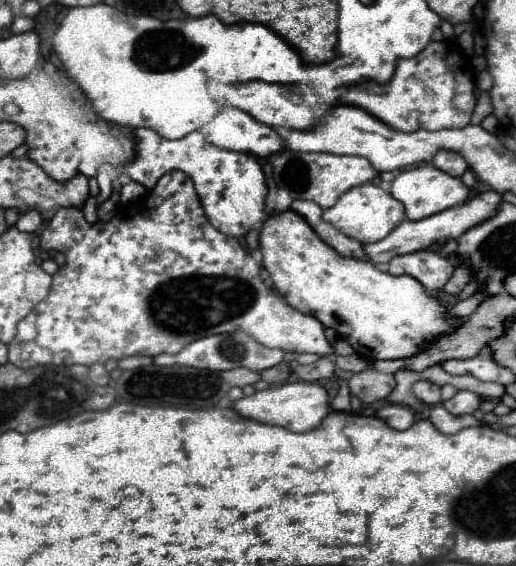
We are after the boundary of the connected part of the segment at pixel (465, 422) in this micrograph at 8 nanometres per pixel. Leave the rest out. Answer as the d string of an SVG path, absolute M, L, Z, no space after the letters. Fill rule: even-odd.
M437 404L437 406L431 408L429 420L431 420L431 424L433 424L439 432L443 432L443 434L457 434L457 432L463 430L463 428L483 424L483 422L479 422L475 416L469 416L469 414L467 414L467 416L453 416L453 414L449 414L441 404Z

